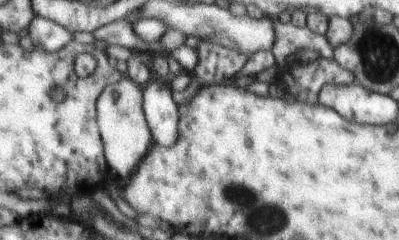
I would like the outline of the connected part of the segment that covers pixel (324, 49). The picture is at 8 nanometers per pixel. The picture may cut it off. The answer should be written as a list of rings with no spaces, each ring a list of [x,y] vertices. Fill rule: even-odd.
[[[276,20],[275,31],[277,31],[277,39],[272,51],[281,66],[285,65],[285,59],[289,55],[305,49],[313,49],[320,53],[320,57],[335,60],[334,49],[331,49],[331,43],[327,41],[326,36],[313,33],[309,27],[283,25]]]

